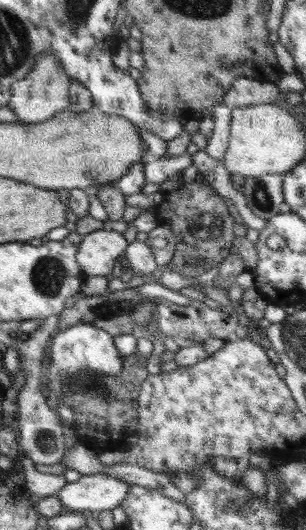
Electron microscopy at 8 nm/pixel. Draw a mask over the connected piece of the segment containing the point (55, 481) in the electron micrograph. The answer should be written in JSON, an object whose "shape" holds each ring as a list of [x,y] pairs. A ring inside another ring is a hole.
{"shape":[[[20,455],[19,459],[24,467],[25,486],[28,488],[28,493],[32,494],[35,499],[54,495],[66,484],[64,475],[39,472],[31,458]]]}

